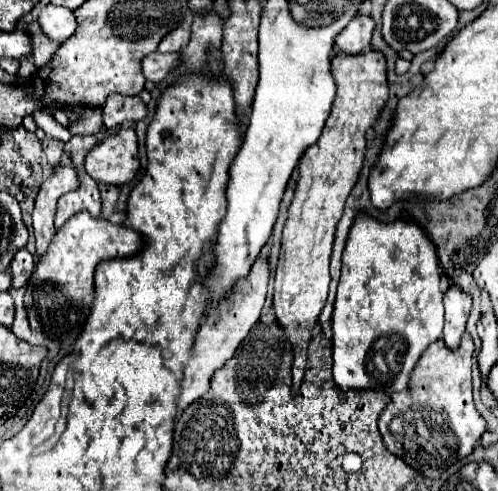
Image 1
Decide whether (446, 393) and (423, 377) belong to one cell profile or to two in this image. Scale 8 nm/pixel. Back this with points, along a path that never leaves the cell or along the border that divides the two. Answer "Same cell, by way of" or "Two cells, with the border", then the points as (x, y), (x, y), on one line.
Same cell, by way of (434, 383)

